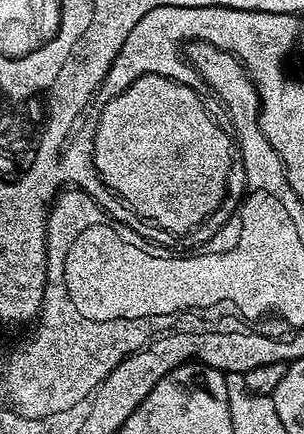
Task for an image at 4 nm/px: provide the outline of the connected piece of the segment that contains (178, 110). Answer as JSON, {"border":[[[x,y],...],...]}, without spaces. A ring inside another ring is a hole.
{"border":[[[145,75],[133,81],[119,96],[102,104],[103,112],[99,115],[99,124],[95,127],[95,139],[93,138],[94,170],[100,175],[137,214],[143,219],[148,219],[155,227],[168,231],[168,236],[183,237],[191,233],[199,223],[204,222],[223,201],[223,196],[228,194],[227,178],[231,175],[231,155],[233,159],[233,139],[227,135],[211,120],[205,104],[199,100],[199,95],[194,86],[187,86],[177,80],[167,79],[165,76]]]}

